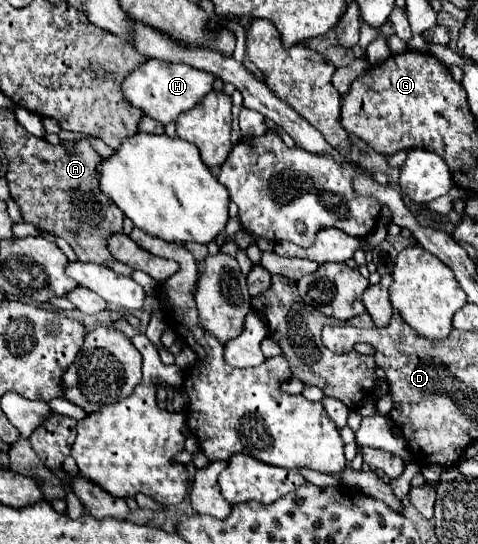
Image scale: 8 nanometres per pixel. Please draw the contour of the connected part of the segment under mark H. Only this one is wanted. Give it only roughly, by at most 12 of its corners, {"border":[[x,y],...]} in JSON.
{"border":[[148,59],[122,83],[162,125],[212,91],[214,75]]}

